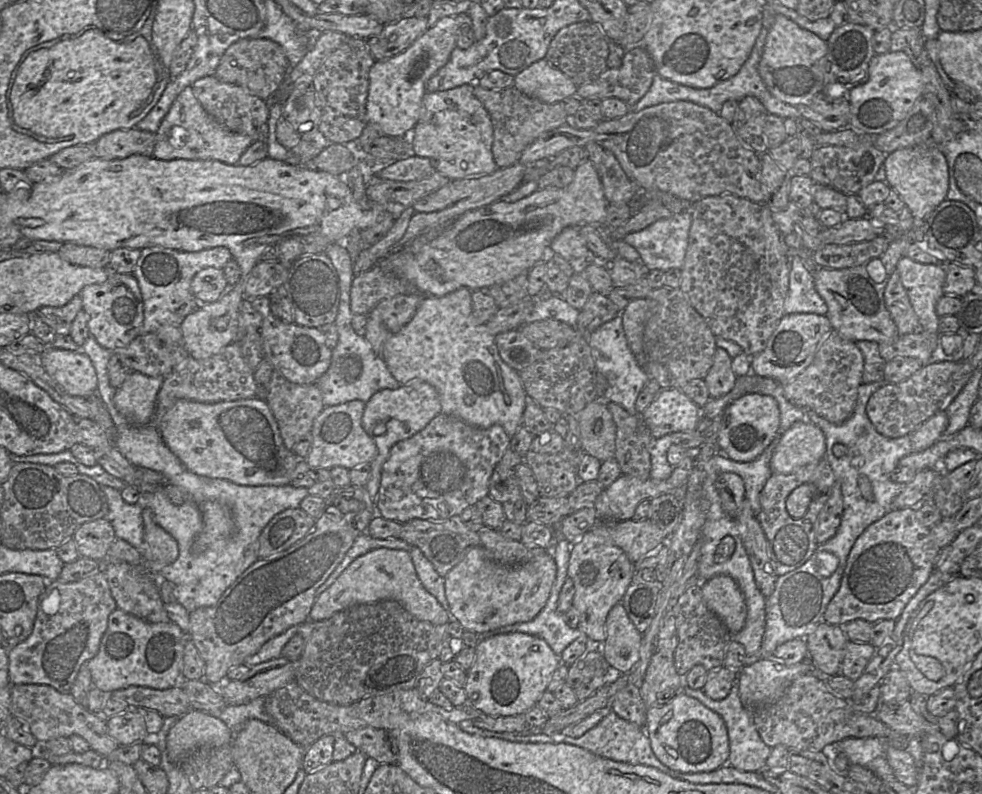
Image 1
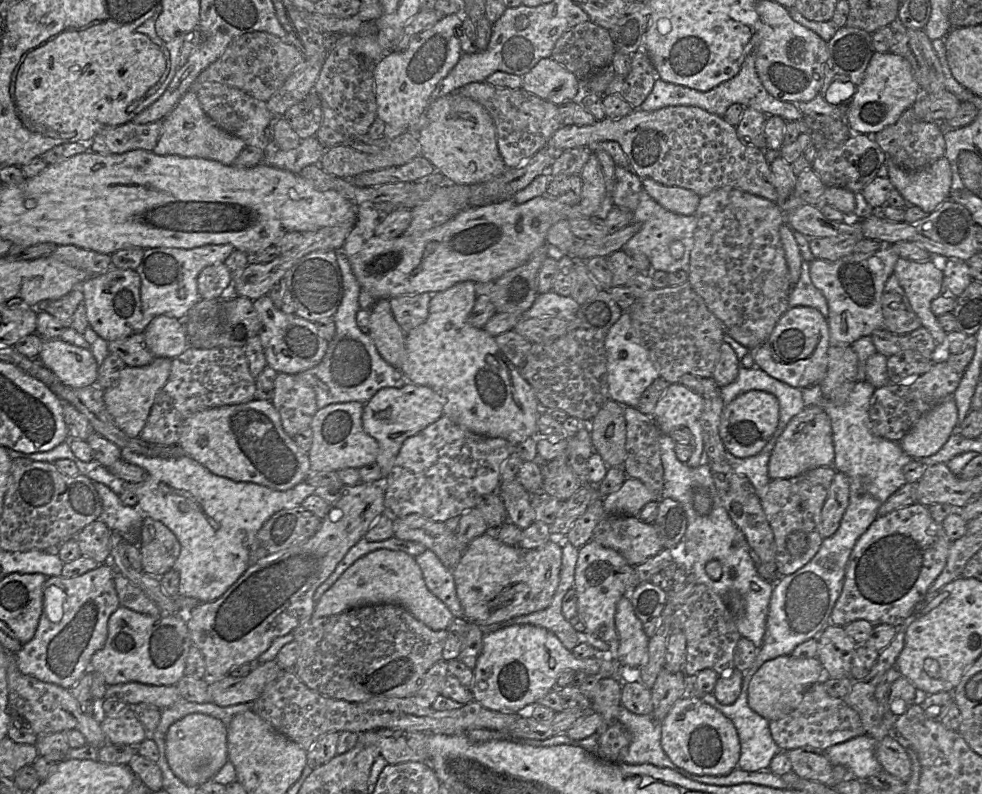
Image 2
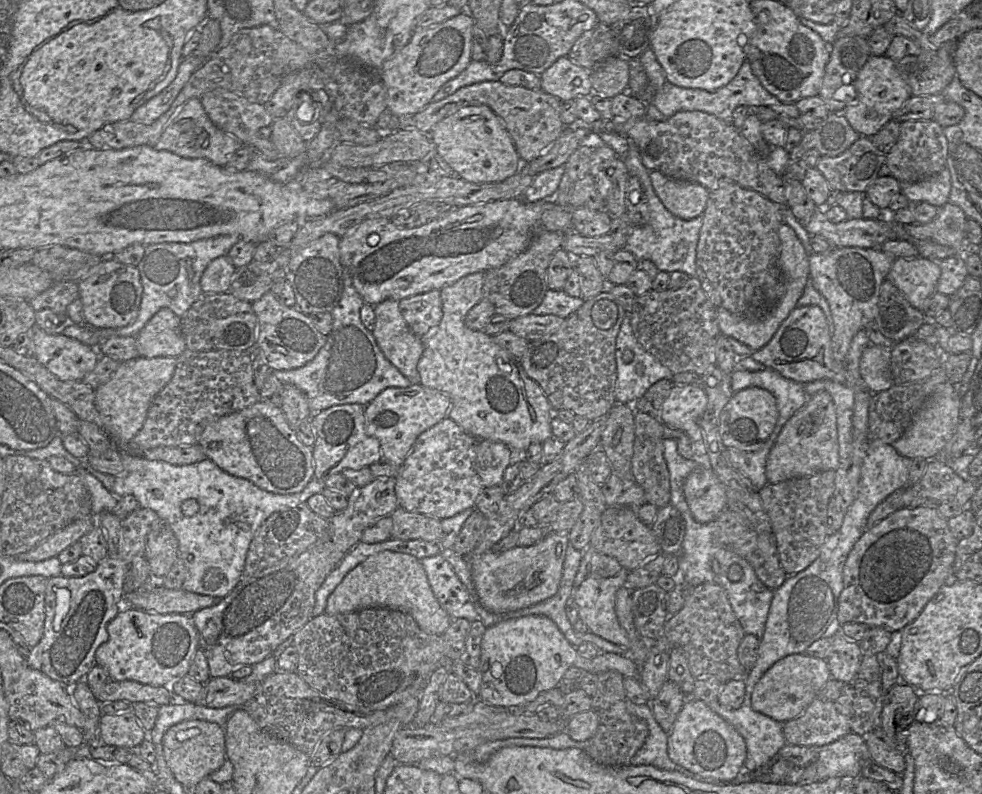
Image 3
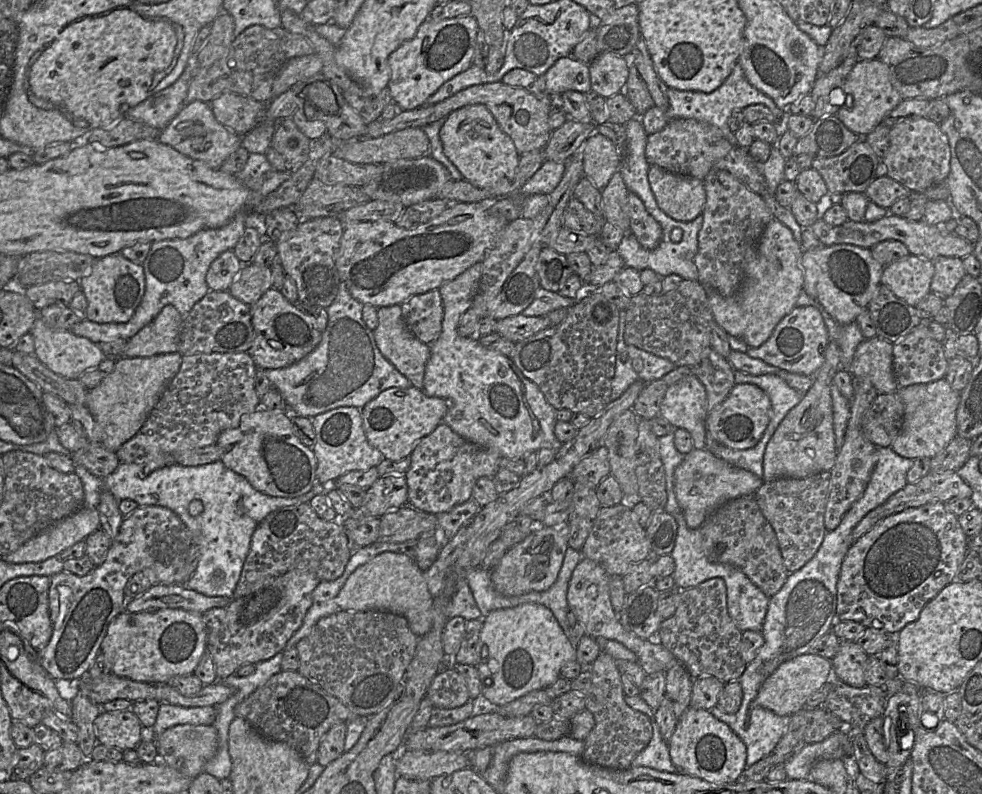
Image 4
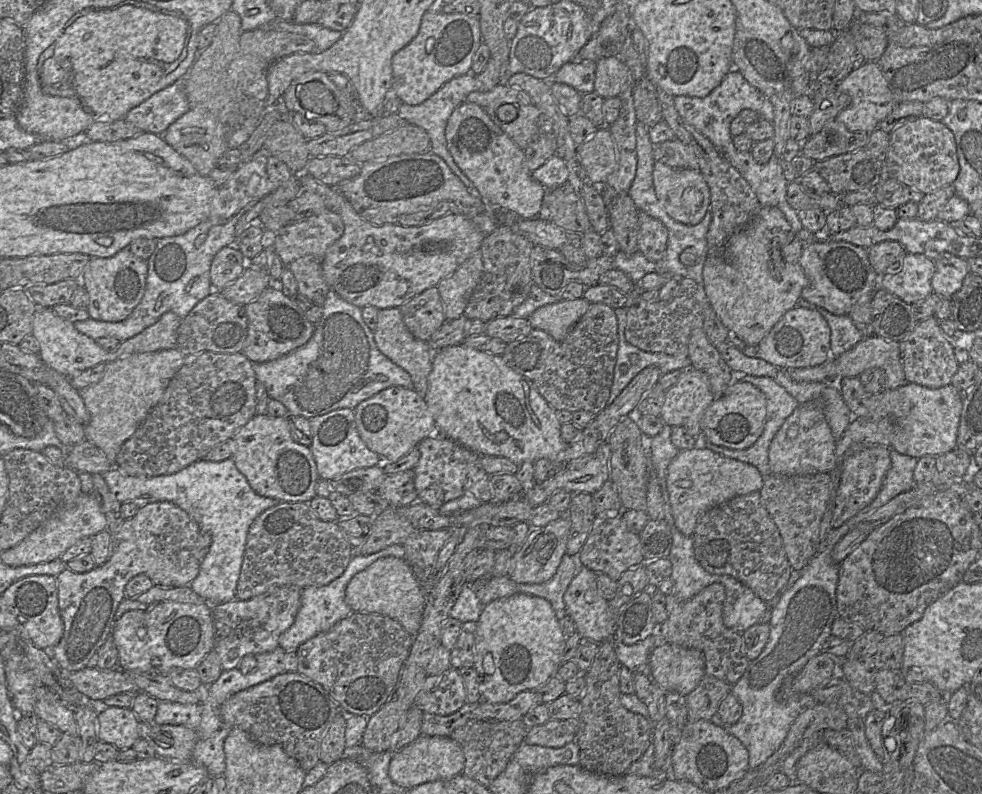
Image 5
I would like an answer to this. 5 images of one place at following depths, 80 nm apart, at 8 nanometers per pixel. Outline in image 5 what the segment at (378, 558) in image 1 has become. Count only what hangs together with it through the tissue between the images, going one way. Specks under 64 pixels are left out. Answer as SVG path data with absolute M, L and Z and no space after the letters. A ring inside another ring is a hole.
M388 556L376 560L352 577L345 590L345 602L353 612L388 616L415 637L421 626L427 595L407 562Z

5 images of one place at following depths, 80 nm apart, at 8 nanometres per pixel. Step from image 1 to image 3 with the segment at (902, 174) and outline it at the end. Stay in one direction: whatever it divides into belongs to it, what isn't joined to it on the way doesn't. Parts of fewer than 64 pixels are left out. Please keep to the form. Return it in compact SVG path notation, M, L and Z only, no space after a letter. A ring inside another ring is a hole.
M947 167L924 180L900 183L901 192L910 202L928 202L938 208L949 202L951 185L951 175Z

